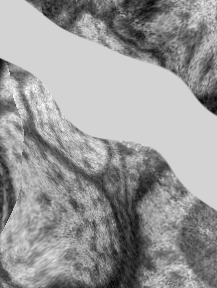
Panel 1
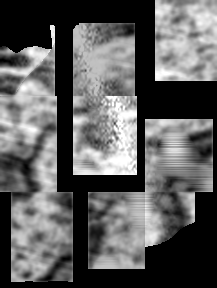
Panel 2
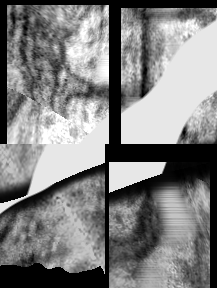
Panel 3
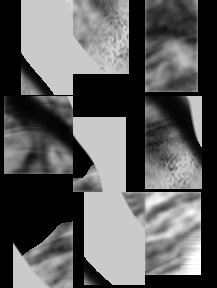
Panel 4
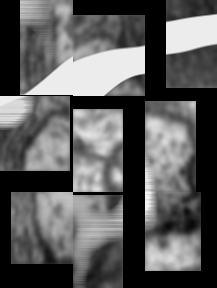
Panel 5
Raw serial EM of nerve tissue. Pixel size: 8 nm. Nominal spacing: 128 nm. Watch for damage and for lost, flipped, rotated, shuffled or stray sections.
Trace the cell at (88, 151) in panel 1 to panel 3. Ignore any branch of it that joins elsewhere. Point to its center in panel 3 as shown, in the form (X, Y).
(207, 107)

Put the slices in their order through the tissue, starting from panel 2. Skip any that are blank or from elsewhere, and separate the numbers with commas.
2, 1, 5, 3, 4

